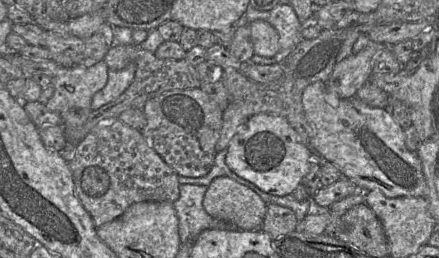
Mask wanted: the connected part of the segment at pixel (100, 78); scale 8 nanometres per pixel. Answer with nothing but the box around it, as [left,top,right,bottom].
[45,60,108,137]

